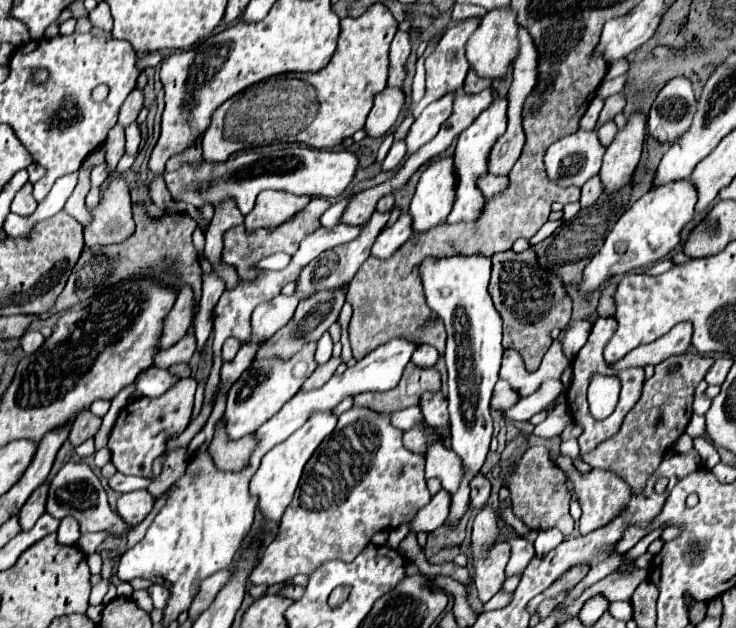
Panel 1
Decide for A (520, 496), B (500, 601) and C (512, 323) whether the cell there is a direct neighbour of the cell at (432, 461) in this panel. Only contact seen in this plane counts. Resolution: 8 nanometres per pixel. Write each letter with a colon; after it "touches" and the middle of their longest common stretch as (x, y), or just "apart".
A: apart
B: apart
C: apart

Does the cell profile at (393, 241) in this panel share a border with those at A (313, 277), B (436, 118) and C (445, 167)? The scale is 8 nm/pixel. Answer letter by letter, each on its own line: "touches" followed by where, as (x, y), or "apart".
A: touches (375, 241)
B: apart
C: touches (411, 223)

